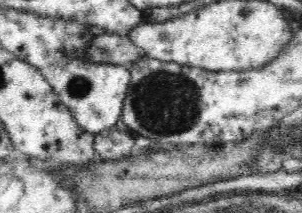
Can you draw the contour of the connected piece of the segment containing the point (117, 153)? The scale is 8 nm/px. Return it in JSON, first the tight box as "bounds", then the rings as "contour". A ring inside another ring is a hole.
{"bounds":[94,127,133,160],"contour":[[[117,127],[106,128],[94,134],[94,149],[97,151],[99,159],[117,160],[125,158],[133,150],[133,134],[129,130],[119,130]]]}

